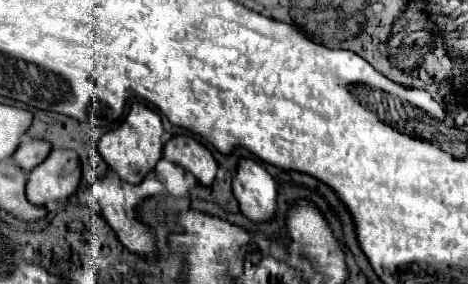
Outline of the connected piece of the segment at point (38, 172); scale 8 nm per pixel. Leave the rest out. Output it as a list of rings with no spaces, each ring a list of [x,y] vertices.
[[[53,150],[39,166],[35,166],[27,180],[27,198],[33,204],[47,204],[51,200],[69,198],[81,180],[83,162],[75,150]]]

